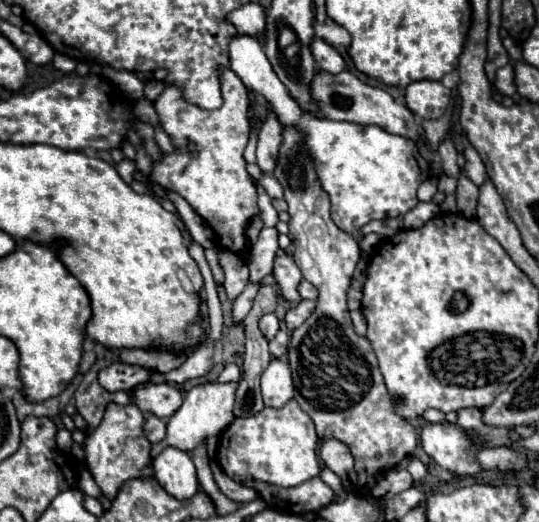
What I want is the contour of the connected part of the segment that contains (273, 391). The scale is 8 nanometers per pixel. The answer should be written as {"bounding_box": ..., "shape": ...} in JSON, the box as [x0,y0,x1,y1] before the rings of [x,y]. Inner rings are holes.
{"bounding_box":[260,358,294,408],"shape":[[[272,358],[272,362],[268,364],[268,368],[260,378],[260,384],[262,384],[262,398],[266,406],[272,406],[272,408],[284,406],[294,394],[288,362],[280,358]]]}

